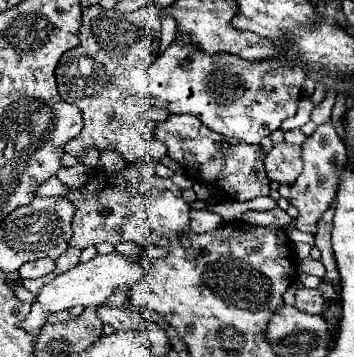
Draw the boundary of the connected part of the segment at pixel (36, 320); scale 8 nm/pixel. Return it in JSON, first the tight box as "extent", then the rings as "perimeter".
{"extent":[20,251,144,333],"perimeter":[[[116,251],[110,255],[96,255],[92,261],[78,263],[76,269],[72,269],[64,275],[58,275],[52,283],[48,283],[44,289],[40,289],[40,293],[36,295],[36,301],[32,303],[30,313],[20,323],[20,327],[28,333],[36,333],[52,313],[58,313],[58,311],[64,311],[64,309],[70,309],[76,305],[82,305],[82,307],[102,305],[112,295],[112,291],[116,291],[120,287],[132,287],[138,279],[142,279],[142,275],[144,275],[144,269],[140,267],[140,263],[128,261],[124,255],[120,255]]]}

